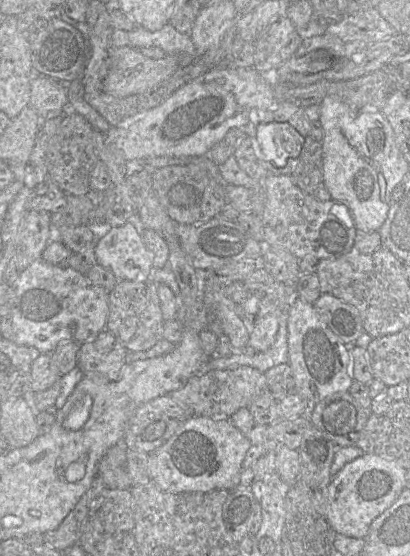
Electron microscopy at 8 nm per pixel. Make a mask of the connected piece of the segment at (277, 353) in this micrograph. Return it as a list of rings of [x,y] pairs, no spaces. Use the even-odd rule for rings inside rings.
[[[280,305],[280,307],[277,309],[279,310],[277,334],[268,350],[264,352],[245,350],[245,352],[229,357],[213,356],[204,370],[225,370],[238,366],[250,366],[264,373],[276,365],[288,363],[287,322],[289,313],[287,311],[290,305]]]

